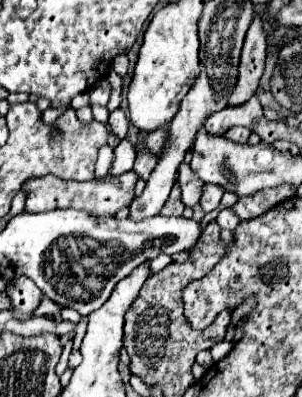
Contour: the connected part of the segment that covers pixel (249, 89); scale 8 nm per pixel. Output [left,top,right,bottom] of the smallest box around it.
[228,18,266,106]

